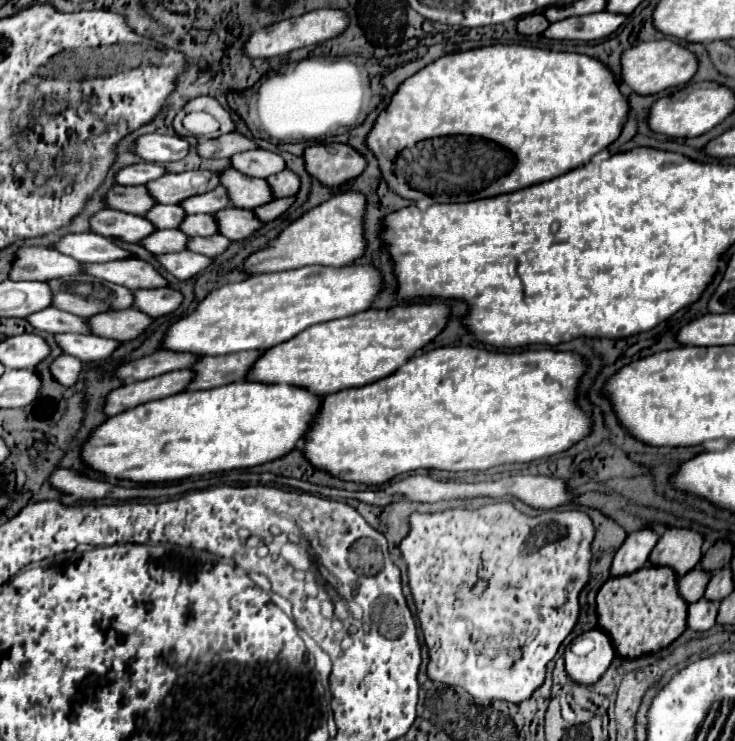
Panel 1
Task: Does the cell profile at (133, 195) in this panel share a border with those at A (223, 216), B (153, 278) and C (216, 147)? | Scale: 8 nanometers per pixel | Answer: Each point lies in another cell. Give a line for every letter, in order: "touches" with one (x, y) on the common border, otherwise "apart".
A: apart
B: apart
C: apart

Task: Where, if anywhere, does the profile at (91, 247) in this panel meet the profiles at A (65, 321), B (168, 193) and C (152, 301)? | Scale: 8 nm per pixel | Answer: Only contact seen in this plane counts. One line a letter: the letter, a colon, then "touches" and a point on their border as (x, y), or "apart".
A: apart
B: apart
C: apart

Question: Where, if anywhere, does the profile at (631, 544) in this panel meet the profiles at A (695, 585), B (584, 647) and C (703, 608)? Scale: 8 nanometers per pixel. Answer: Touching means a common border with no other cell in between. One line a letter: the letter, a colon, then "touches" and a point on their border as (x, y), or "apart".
A: apart
B: apart
C: apart

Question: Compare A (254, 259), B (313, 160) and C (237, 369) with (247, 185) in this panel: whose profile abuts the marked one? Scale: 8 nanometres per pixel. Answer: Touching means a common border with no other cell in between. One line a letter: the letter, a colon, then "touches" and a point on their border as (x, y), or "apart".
A: apart
B: apart
C: apart

